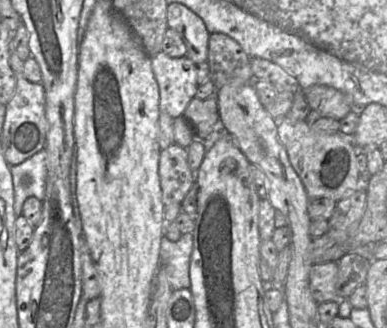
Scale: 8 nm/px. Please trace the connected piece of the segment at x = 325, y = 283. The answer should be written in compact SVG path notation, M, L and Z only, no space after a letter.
M329 261L313 264L309 273L310 290L318 304L337 299L338 263Z

